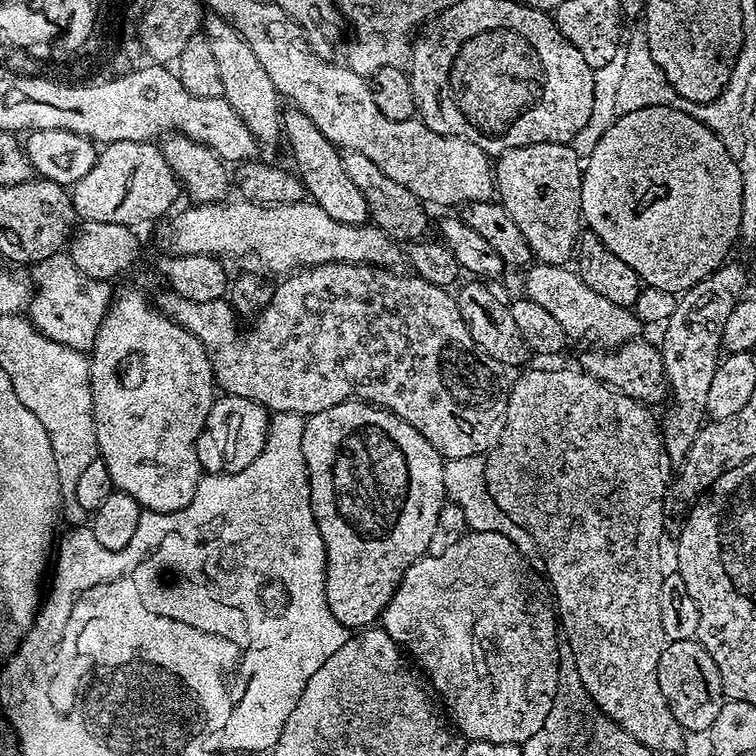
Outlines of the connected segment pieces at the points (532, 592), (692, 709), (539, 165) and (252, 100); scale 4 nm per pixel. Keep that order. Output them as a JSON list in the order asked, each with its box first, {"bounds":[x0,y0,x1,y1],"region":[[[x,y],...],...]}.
[{"bounds":[382,531,561,746],"region":[[[469,531],[467,535],[461,540],[454,541],[449,548],[444,548],[441,552],[433,551],[422,557],[410,566],[410,570],[406,570],[394,598],[390,598],[390,602],[384,608],[382,627],[384,632],[411,657],[415,667],[426,677],[447,719],[451,721],[455,731],[465,741],[506,742],[522,746],[530,738],[534,738],[538,730],[542,730],[542,722],[546,722],[546,714],[550,714],[550,706],[554,706],[554,694],[558,694],[561,646],[561,641],[558,639],[558,612],[554,607],[552,594],[545,577],[537,569],[528,565],[526,558],[516,549],[514,542],[510,542],[510,538],[502,538],[502,534],[493,532]]]},{"bounds":[658,639,726,733],"region":[[[697,639],[665,643],[664,653],[658,662],[658,686],[662,686],[662,694],[666,694],[670,714],[678,718],[685,733],[709,731],[718,721],[718,714],[726,701],[718,662],[710,658],[708,651]]]},{"bounds":[494,142,582,265],"region":[[[542,142],[499,153],[494,164],[494,188],[499,203],[514,218],[539,263],[567,265],[573,259],[582,236],[582,159],[571,144]]]},{"bounds":[202,15,282,145],"region":[[[209,15],[202,24],[202,35],[210,42],[210,50],[218,65],[218,75],[222,78],[223,98],[234,106],[234,114],[246,122],[250,134],[254,134],[257,145],[281,143],[282,140],[282,97],[279,90],[270,82],[266,66],[258,62],[250,42],[230,26],[221,16]]]}]

